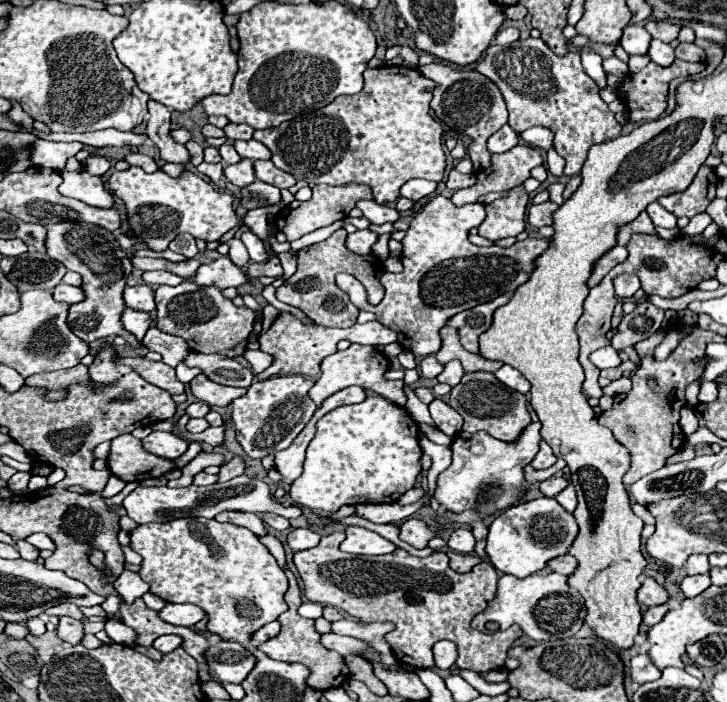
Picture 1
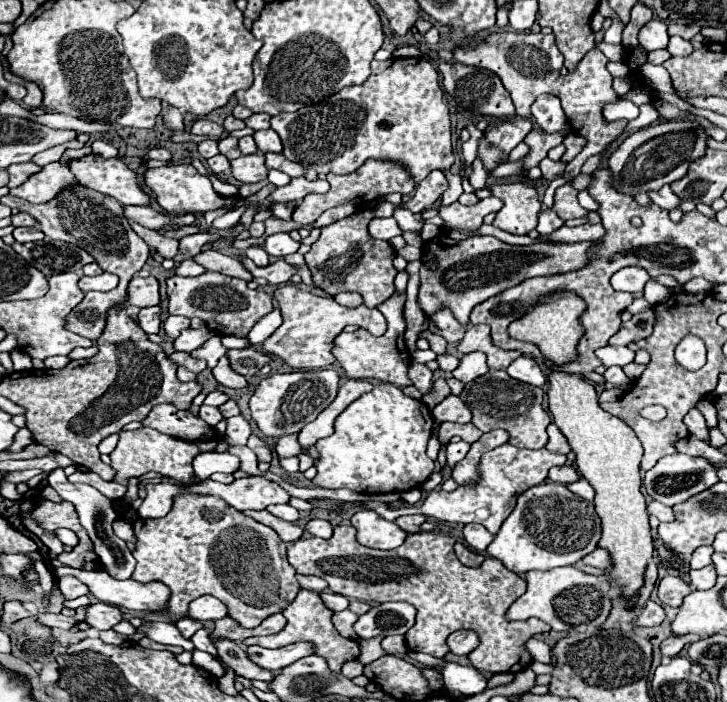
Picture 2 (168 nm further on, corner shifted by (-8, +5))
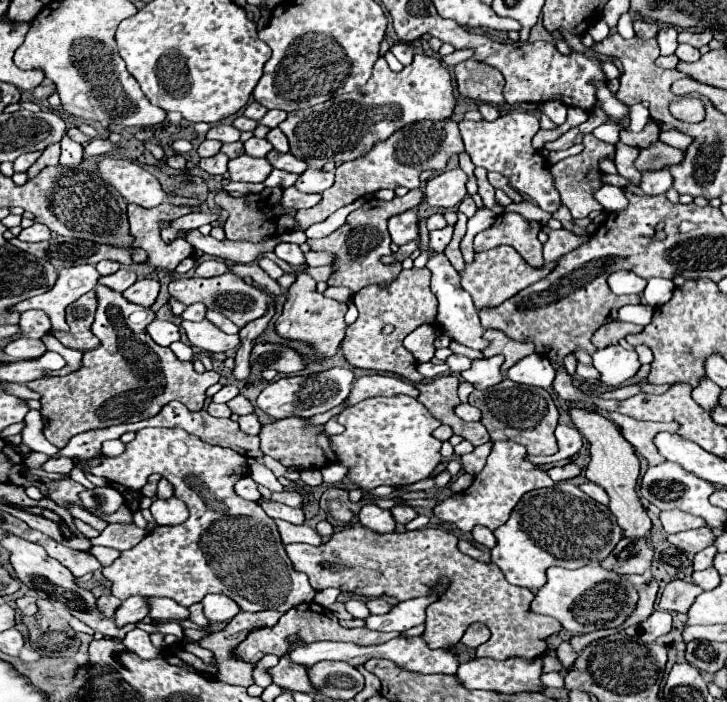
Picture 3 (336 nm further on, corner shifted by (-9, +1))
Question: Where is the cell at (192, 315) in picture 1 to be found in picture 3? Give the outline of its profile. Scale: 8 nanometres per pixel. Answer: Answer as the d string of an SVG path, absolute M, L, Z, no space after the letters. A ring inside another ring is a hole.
M221 274L221 276L213 276L213 278L179 278L179 280L171 280L169 282L169 294L171 298L175 298L177 302L191 306L195 302L201 302L207 306L207 310L215 310L221 312L223 316L227 316L235 326L245 326L257 318L261 318L267 308L273 304L273 298L265 292L259 290L255 286L245 284L245 280L235 278L235 274Z

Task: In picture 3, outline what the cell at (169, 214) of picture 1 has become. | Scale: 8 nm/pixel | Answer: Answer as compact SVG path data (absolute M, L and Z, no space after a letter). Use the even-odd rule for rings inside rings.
M307 168L299 180L295 182L295 188L303 194L321 194L325 192L329 186L333 184L333 172L321 172L321 170L313 170Z

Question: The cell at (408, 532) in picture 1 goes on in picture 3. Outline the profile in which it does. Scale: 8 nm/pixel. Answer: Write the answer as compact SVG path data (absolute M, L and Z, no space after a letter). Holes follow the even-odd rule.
M395 506L395 508L391 508L391 514L393 514L395 522L399 522L399 524L407 524L417 518L417 512L411 506Z

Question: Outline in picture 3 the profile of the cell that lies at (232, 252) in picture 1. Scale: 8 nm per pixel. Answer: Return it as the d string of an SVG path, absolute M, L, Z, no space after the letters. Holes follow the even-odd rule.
M259 258L259 260L257 260L257 264L259 264L259 266L263 266L263 270L265 270L273 280L277 280L279 276L283 276L283 270L281 270L273 260L269 260L269 258Z

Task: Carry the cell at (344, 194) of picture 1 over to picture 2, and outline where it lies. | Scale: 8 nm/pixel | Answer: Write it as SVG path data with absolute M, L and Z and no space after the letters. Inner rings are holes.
M372 160L364 162L358 170L350 174L328 174L330 190L326 194L310 194L304 198L304 202L292 212L292 220L298 224L310 224L314 222L322 212L340 206L340 204L360 204L360 202L372 202L384 194L400 192L410 194L416 188L416 182L410 182L410 172L400 162L378 162Z

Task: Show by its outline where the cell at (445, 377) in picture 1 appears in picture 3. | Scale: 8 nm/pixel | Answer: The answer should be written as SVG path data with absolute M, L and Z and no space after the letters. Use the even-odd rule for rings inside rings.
M493 356L493 358L479 358L471 362L471 368L461 372L461 378L469 384L473 384L479 390L485 390L489 386L495 386L503 380L499 368L503 364L503 356Z

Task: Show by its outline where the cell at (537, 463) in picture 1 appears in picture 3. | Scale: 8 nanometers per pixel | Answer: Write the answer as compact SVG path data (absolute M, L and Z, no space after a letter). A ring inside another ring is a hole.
M557 426L555 438L557 438L557 446L559 446L557 454L547 456L547 458L539 458L539 462L561 462L565 458L575 456L583 446L581 434L571 426Z

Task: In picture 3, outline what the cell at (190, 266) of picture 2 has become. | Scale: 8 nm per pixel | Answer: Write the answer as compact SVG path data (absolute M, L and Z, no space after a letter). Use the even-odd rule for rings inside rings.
M203 260L195 266L195 276L217 276L227 272L227 264L223 260Z

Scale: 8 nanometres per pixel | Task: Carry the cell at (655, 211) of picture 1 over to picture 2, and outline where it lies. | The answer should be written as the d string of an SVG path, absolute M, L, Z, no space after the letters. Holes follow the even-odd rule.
M662 186L660 190L650 190L648 196L650 196L650 200L652 200L654 204L658 204L658 206L664 208L664 210L672 210L672 208L680 206L680 200L678 200L676 194L670 190L670 186Z

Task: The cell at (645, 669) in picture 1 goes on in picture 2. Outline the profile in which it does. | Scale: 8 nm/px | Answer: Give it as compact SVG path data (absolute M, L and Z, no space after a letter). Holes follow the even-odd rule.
M684 634L684 636L670 636L670 638L664 640L662 646L660 646L662 656L668 660L668 658L676 656L686 644L692 644L692 642L698 642L698 640L700 640L700 638L694 638L694 636L690 636L690 634Z

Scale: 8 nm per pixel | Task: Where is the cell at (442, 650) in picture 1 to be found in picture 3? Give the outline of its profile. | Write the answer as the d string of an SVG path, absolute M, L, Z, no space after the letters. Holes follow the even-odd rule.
M471 624L469 626L469 630L463 634L463 638L461 638L461 642L467 646L467 648L477 648L477 646L481 646L483 642L487 642L489 640L489 630L487 630L487 626L483 626L483 624Z

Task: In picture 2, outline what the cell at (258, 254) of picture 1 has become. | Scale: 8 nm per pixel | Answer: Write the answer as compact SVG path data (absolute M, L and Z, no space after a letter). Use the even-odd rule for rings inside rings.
M272 234L266 238L264 250L274 258L284 258L288 254L294 254L300 248L300 242L292 240L288 234Z

